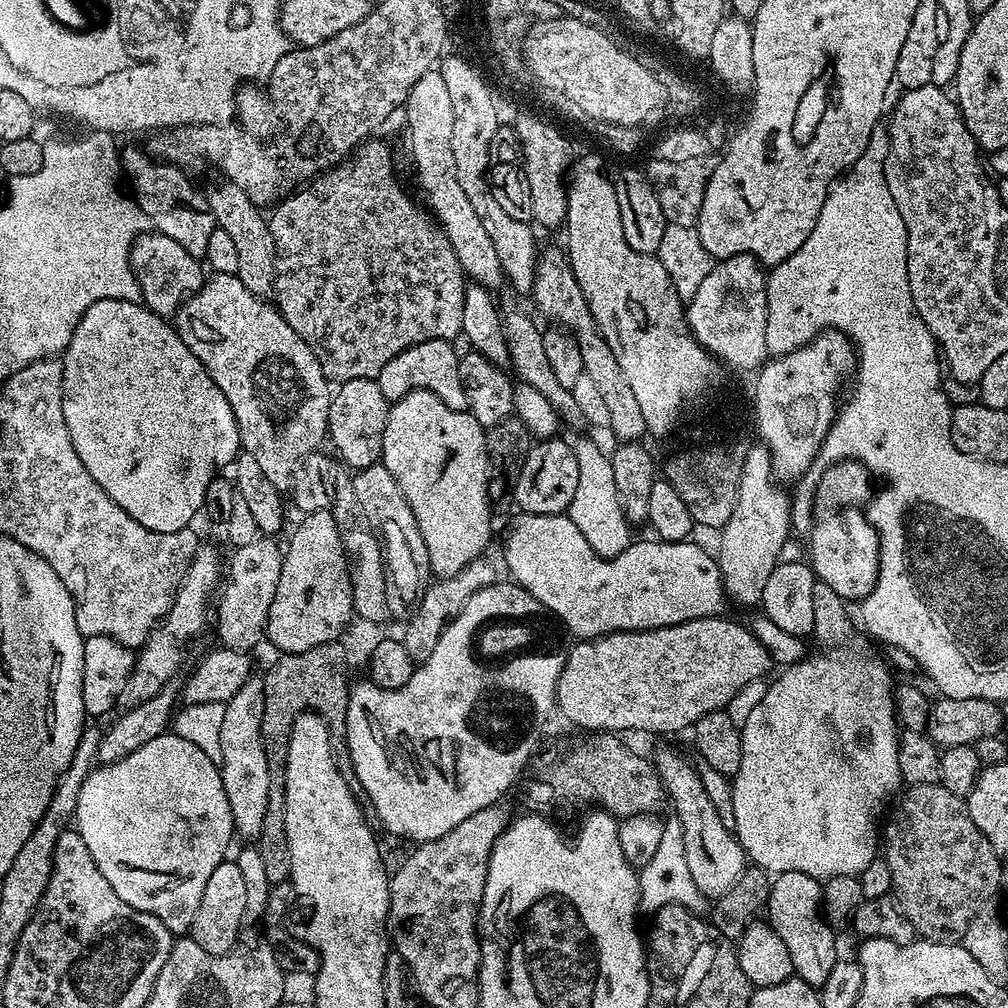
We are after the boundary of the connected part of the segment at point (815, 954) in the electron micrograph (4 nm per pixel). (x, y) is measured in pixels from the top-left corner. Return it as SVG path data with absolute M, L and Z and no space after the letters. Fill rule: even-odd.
M782 872L771 881L766 905L767 923L786 942L793 963L793 973L807 984L822 986L830 978L830 970L838 963L837 933L824 919L822 884L815 876L801 872Z

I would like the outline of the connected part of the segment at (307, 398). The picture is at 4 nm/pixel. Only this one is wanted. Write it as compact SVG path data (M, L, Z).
M217 272L209 275L201 288L189 300L185 300L184 305L177 310L174 317L174 327L176 333L182 338L182 342L186 342L186 346L194 354L194 358L198 358L198 362L202 362L202 366L206 366L206 370L210 374L210 378L214 378L218 390L222 390L222 394L226 394L226 402L230 402L230 410L234 410L234 418L238 422L241 449L254 454L258 466L262 466L262 474L266 474L266 478L270 478L270 482L274 482L277 486L288 486L291 485L292 475L297 466L310 453L317 451L323 440L325 443L328 436L328 411L332 401L332 392L330 391L330 381L324 375L314 350L310 350L310 346L306 346L306 342L302 342L302 338L298 338L298 334L294 334L292 327L281 318L271 303L266 303L268 302L265 299L246 289L236 275L231 276Z

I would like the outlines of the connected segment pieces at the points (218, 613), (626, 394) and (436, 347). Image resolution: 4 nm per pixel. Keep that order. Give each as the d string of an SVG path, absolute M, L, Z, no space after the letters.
M261 538L254 542L248 543L246 546L235 549L231 554L232 561L226 564L226 579L223 581L224 593L220 596L220 605L215 605L214 620L216 616L216 632L220 635L219 643L225 648L233 648L239 652L251 653L252 648L256 648L266 636L268 626L268 615L270 614L270 606L274 602L274 594L278 590L278 578L282 574L282 562L284 561L284 553L281 545L276 545L277 541L272 538Z
M544 248L539 249L536 258L536 277L530 293L530 299L536 303L540 312L545 312L557 325L572 333L582 350L582 366L584 372L590 374L607 408L610 409L610 422L608 428L620 442L636 442L647 433L646 418L642 418L642 409L638 407L636 396L630 390L630 382L626 382L626 374L622 374L622 366L618 366L618 358L602 338L599 326L588 309L588 297L582 294L578 282L568 265L565 249Z
M427 340L421 344L412 344L402 350L402 354L390 358L390 362L386 362L386 366L382 366L380 373L374 377L382 394L388 401L395 402L414 390L424 388L442 398L442 402L446 402L450 410L468 411L466 390L460 377L460 356L452 347L446 340Z

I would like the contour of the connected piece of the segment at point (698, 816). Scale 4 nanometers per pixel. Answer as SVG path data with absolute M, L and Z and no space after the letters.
M664 748L654 756L656 772L664 784L667 799L676 807L675 819L682 822L682 834L686 846L686 862L690 865L690 875L698 890L709 898L726 894L734 882L743 874L746 857L742 846L736 841L733 829L722 826L722 818L718 818L718 810L714 810L714 802L706 796L702 786L702 778L697 765L691 764L684 756L679 756L672 748Z

